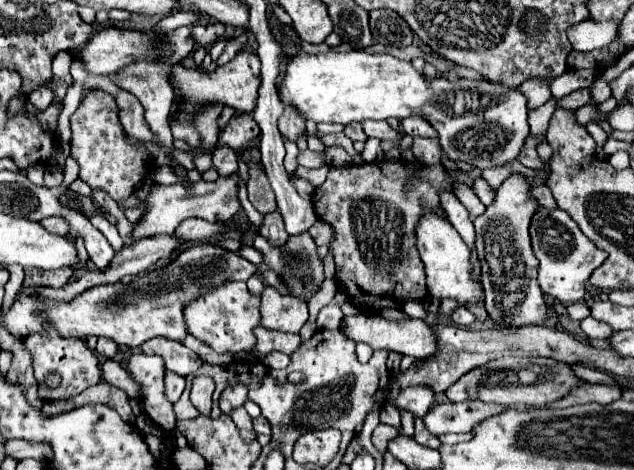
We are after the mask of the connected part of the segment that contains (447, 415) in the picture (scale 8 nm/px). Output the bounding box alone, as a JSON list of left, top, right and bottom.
[424,400,506,434]

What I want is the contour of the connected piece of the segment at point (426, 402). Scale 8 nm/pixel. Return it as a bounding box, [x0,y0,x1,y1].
[396,386,436,416]

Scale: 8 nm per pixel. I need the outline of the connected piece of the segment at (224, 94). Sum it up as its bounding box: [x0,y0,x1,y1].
[168,50,260,148]

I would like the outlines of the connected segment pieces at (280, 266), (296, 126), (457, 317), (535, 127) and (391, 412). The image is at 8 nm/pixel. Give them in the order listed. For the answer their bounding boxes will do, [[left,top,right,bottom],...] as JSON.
[[254,232,324,302],[278,106,304,142],[452,306,474,326],[528,96,557,136],[380,404,402,430]]

